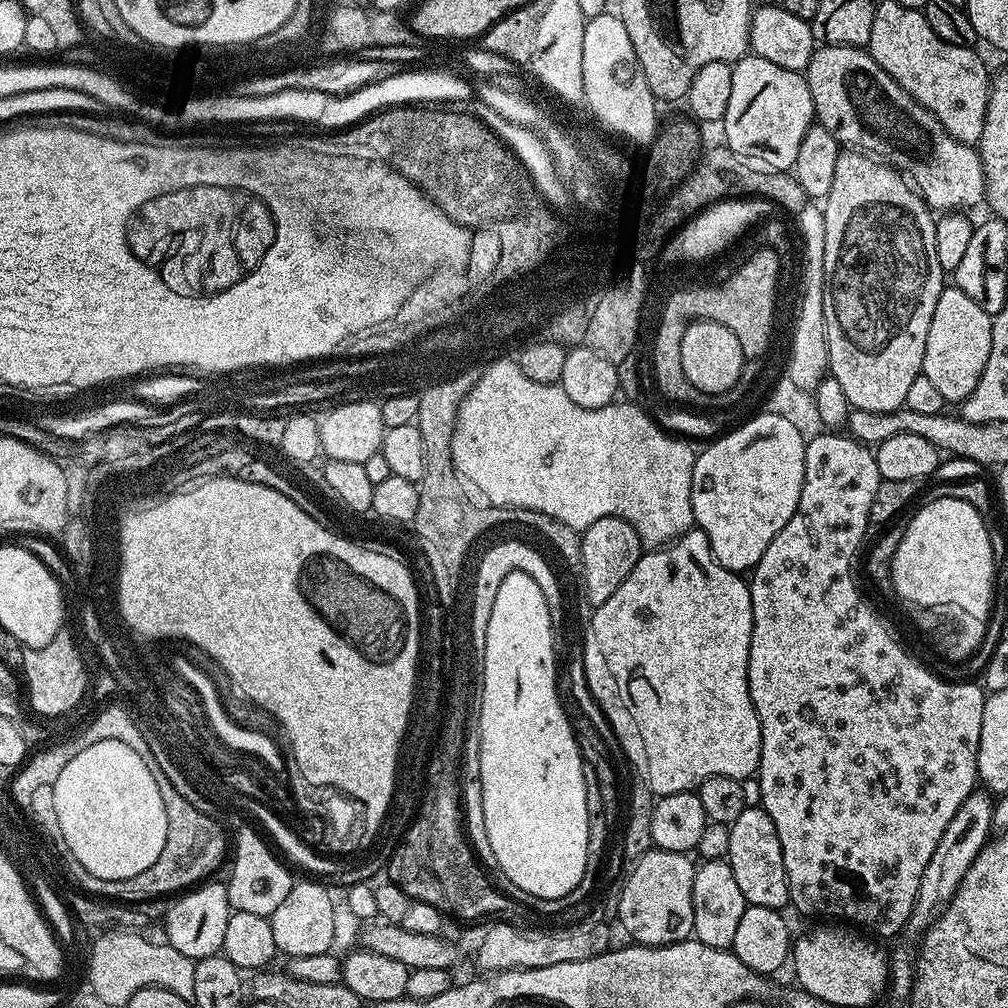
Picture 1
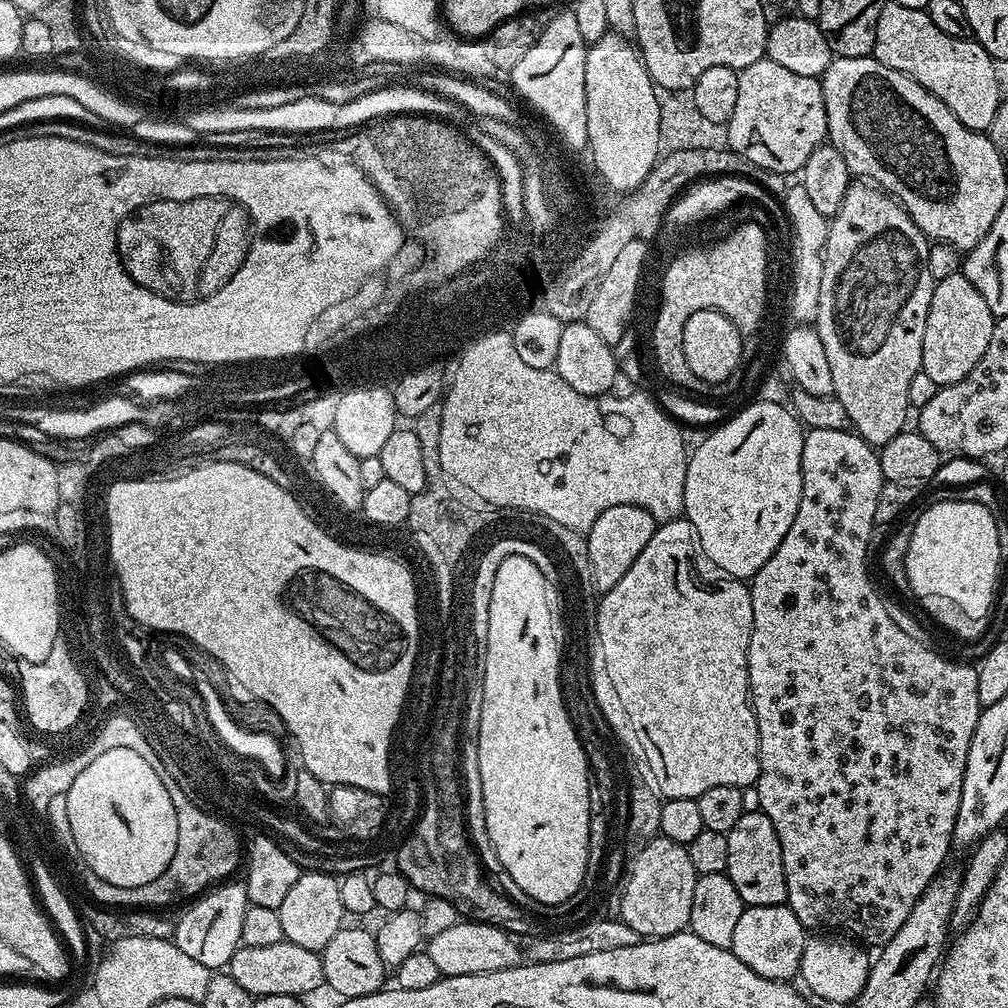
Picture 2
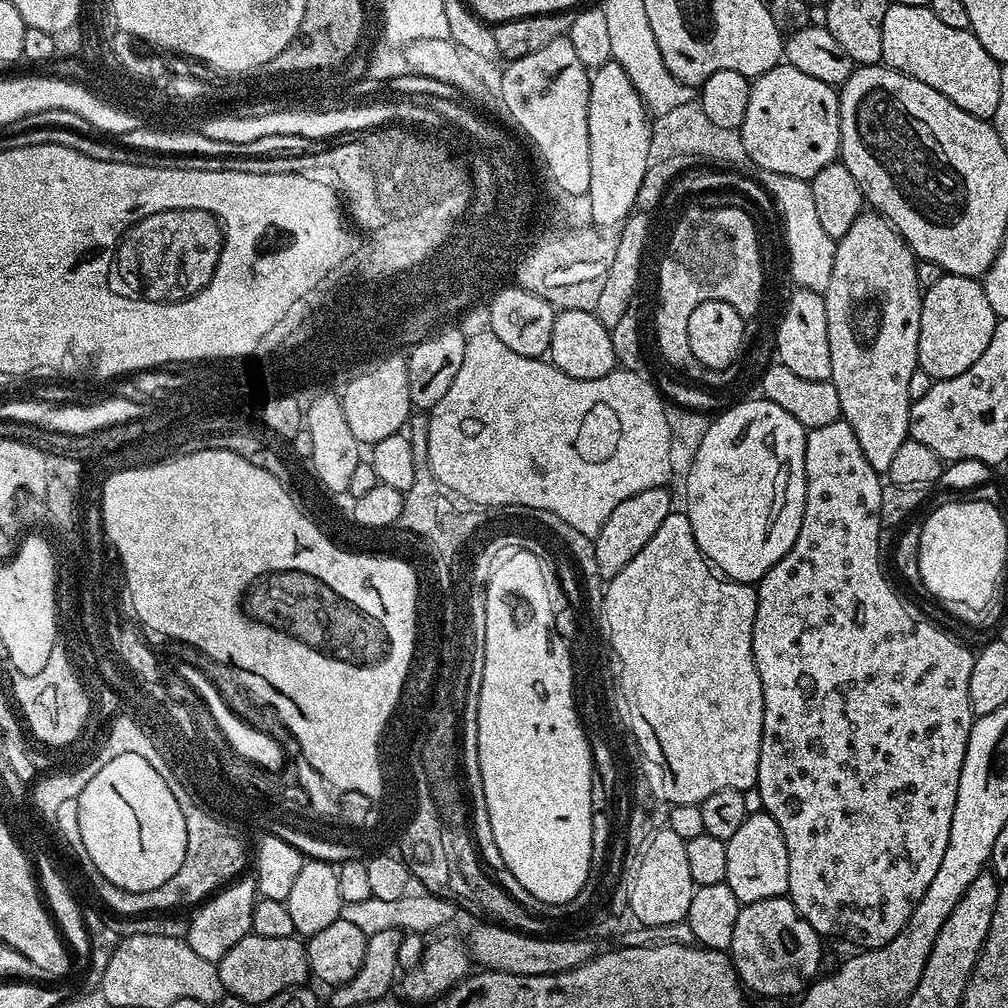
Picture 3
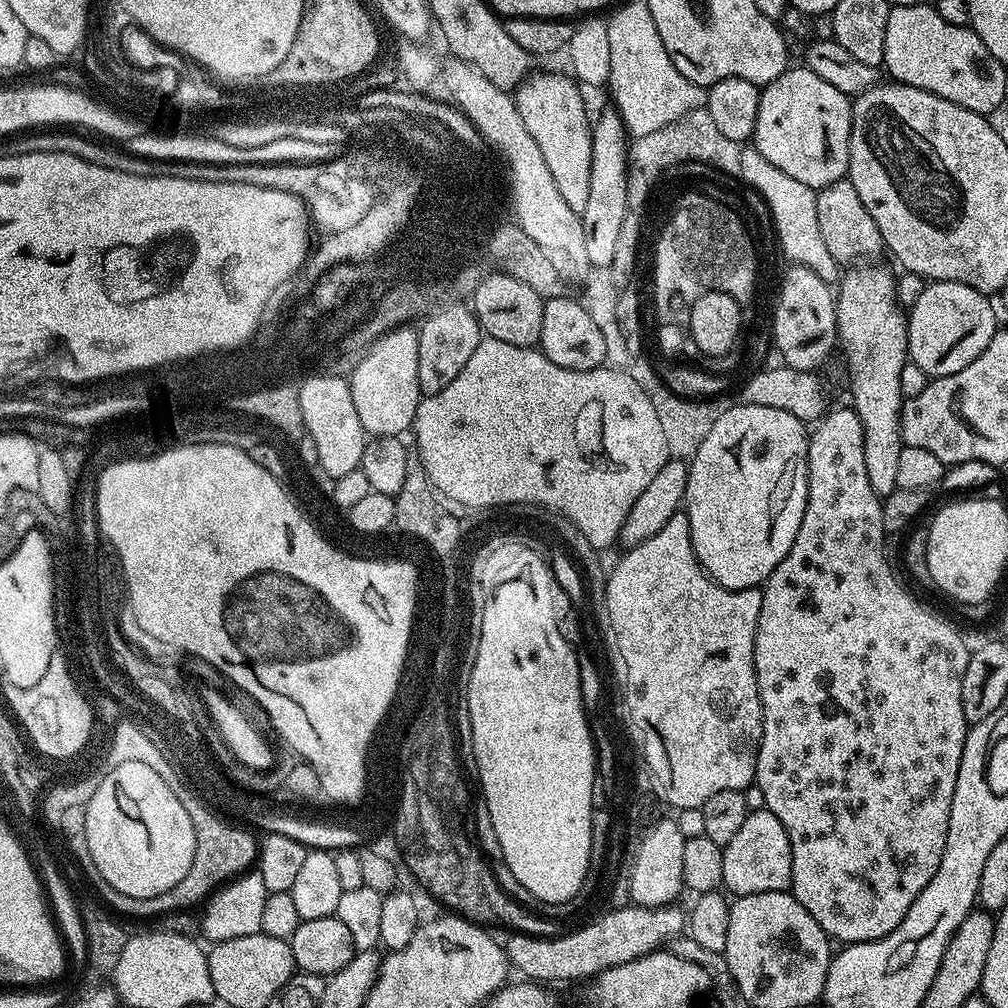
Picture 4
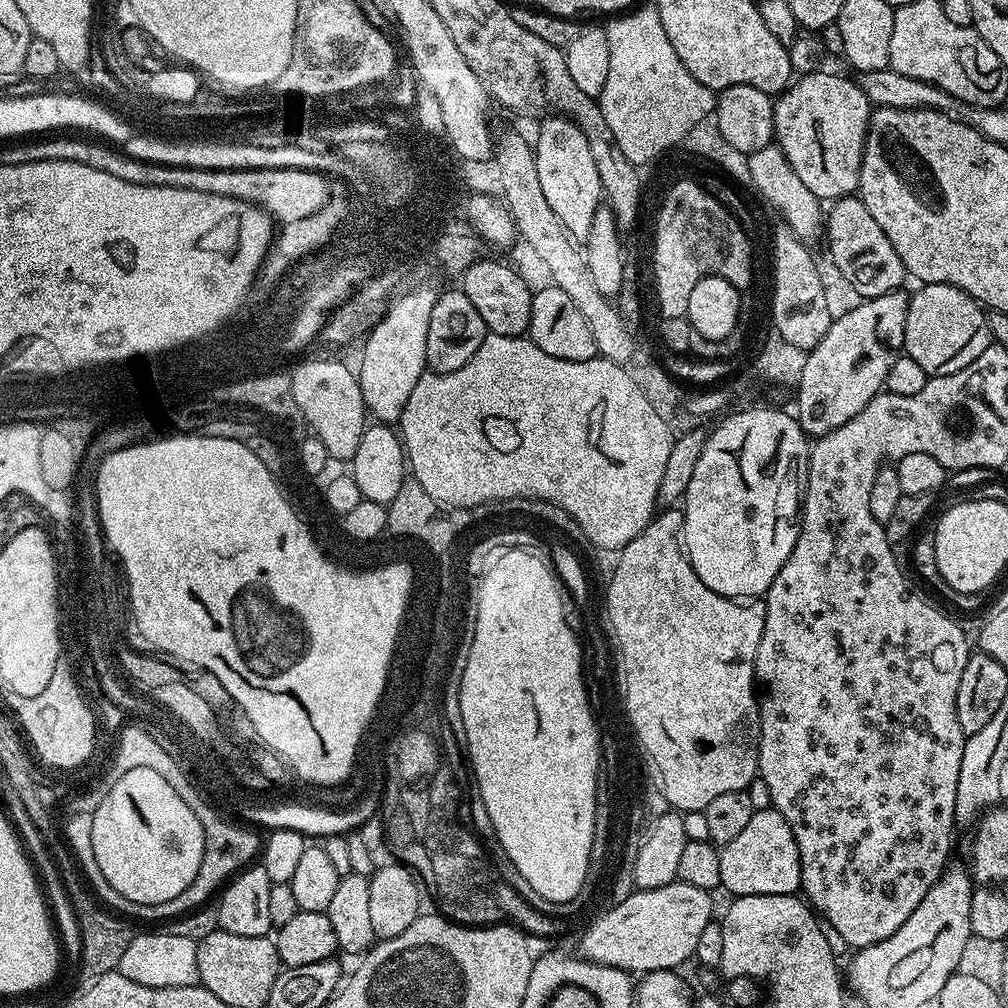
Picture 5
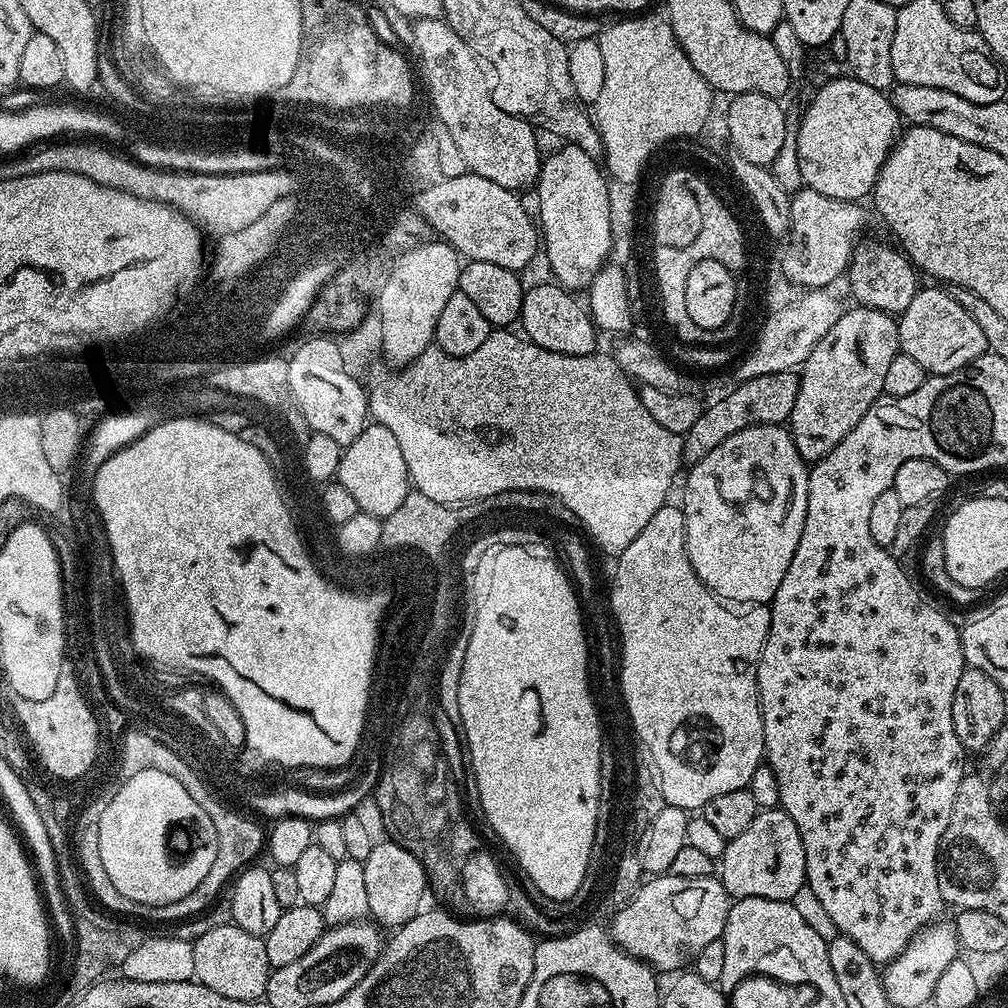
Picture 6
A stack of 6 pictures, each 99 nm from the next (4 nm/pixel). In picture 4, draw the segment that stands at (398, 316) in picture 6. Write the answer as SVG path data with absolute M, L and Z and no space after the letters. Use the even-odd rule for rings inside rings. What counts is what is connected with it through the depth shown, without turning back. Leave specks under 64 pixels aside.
M401 326L393 328L391 332L381 336L360 356L358 366L351 369L350 383L354 398L354 410L358 410L358 418L362 418L362 426L369 437L400 436L409 431L422 399L422 393L418 386L417 333L411 327Z

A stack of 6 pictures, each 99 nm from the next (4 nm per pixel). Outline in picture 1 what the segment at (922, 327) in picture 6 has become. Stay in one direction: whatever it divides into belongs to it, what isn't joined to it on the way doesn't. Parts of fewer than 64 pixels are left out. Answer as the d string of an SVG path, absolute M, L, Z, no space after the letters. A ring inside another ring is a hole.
M945 286L938 298L938 306L934 306L934 318L930 318L930 334L926 334L926 354L922 358L922 375L930 378L942 394L945 402L962 402L978 386L982 378L982 370L986 370L986 358L990 358L992 349L992 317L974 302L967 294L955 286Z

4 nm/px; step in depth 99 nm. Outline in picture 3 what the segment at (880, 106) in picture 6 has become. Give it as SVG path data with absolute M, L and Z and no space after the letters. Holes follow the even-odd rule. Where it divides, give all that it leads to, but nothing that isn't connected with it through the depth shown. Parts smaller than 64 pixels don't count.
M781 62L775 64L770 70L766 70L766 74L755 77L750 84L750 98L746 102L746 116L742 118L738 135L745 147L745 154L749 161L754 162L760 167L761 173L773 172L774 174L786 174L790 178L798 178L799 180L812 181L814 174L818 174L818 170L822 170L822 166L833 163L840 154L840 98L837 89L833 85L826 82L818 82L818 78L810 78L810 74L802 74L802 70L798 70L793 64Z

